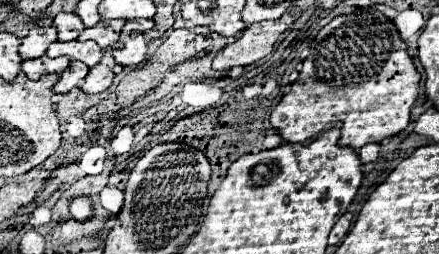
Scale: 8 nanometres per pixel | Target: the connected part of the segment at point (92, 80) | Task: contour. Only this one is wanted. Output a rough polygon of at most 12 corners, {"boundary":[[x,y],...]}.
{"boundary":[[112,48],[104,50],[98,66],[90,68],[82,90],[98,94],[114,78]]}

